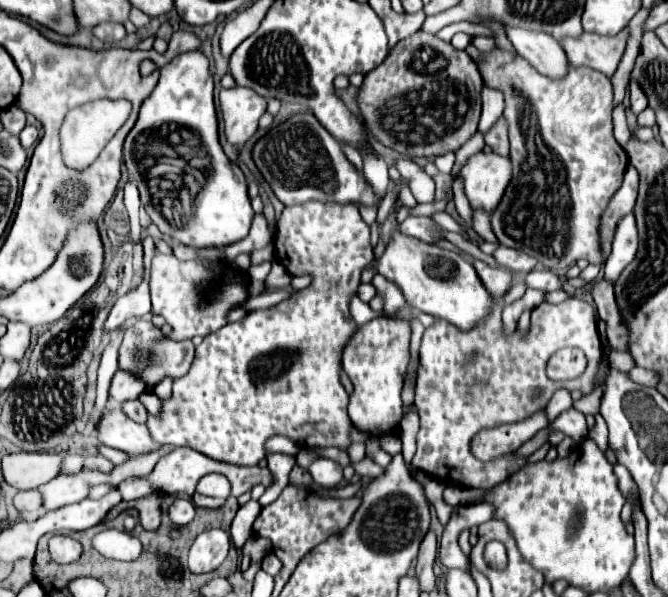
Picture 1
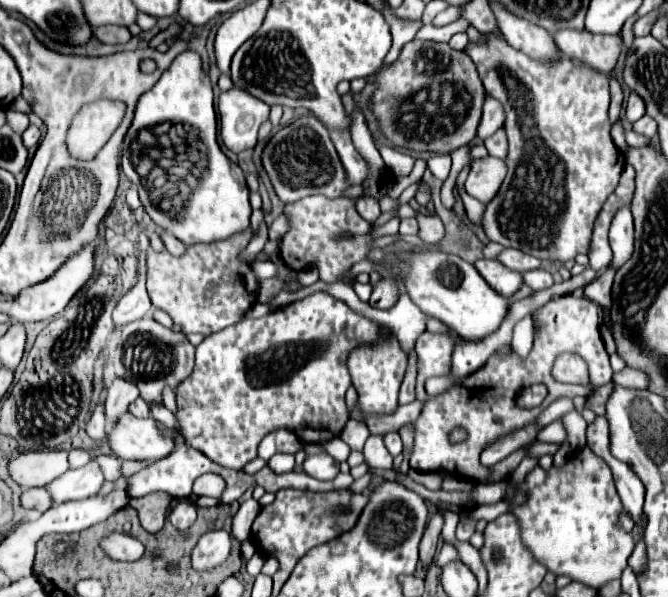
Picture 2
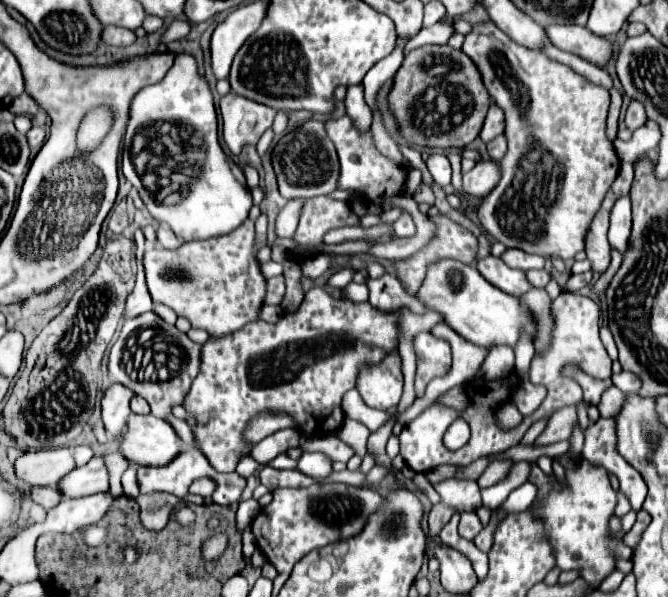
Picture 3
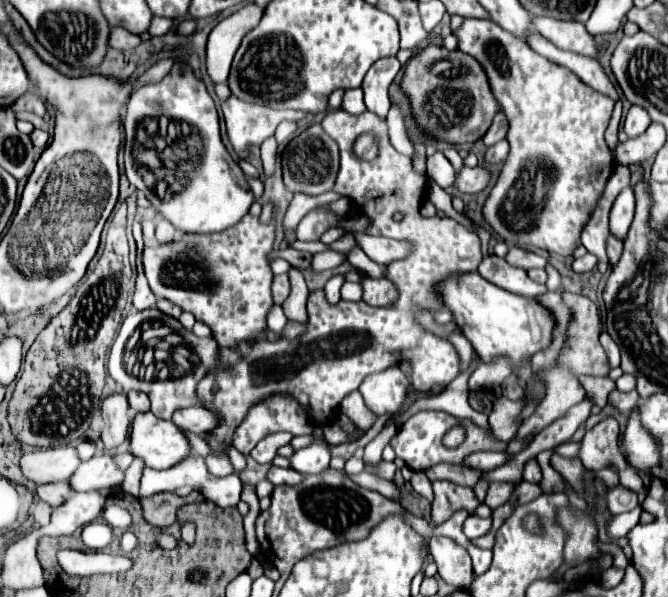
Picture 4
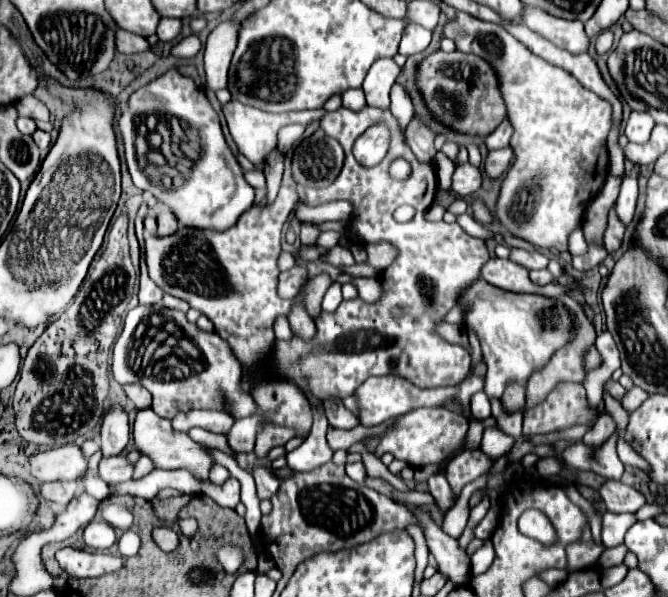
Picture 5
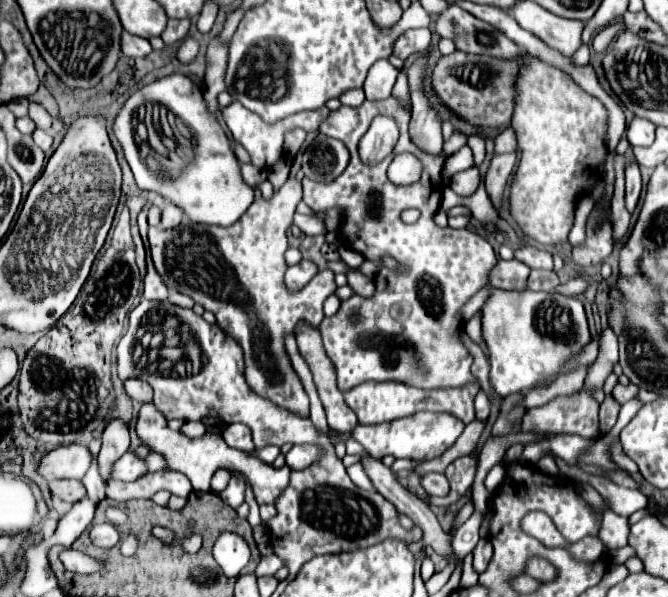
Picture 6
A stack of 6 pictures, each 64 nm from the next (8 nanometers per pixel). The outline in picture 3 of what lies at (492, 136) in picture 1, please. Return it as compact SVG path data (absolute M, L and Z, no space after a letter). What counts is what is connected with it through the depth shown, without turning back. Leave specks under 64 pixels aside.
M500 134L500 136L496 136L494 140L490 140L486 146L488 146L490 158L496 160L496 162L500 162L500 160L504 158L504 154L506 154L506 136Z

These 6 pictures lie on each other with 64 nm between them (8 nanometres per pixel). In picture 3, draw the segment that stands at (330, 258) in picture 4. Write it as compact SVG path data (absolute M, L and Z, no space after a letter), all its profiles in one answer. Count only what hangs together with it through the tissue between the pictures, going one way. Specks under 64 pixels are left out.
M318 254L314 258L308 258L304 264L302 264L302 276L304 278L310 278L310 280L316 280L318 276L322 276L326 270L328 270L328 258Z

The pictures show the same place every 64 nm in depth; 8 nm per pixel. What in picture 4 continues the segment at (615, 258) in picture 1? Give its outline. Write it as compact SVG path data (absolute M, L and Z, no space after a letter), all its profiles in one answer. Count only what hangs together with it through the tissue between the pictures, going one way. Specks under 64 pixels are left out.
M628 186L626 190L620 192L620 196L616 198L612 212L610 212L610 234L618 240L624 240L628 234L628 228L632 224L634 218L634 192L632 186Z

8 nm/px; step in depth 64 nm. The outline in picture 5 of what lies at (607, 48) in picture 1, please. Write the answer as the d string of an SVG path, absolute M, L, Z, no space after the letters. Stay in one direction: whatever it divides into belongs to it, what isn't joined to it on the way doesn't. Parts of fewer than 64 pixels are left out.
M524 8L522 22L558 48L564 48L572 54L588 52L590 40L580 20L562 20L556 16L548 16L548 12L540 12L538 8Z

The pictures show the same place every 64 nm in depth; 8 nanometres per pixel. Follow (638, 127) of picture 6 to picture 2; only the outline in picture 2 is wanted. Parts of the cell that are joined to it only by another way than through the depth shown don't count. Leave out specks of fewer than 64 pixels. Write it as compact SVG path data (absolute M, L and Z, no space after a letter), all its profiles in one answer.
M632 92L630 98L628 98L628 104L626 104L626 118L628 118L630 122L636 122L638 118L644 116L644 112L646 112L644 100L642 100L636 92Z

